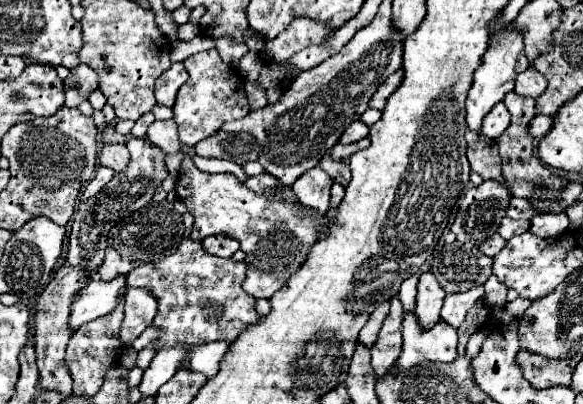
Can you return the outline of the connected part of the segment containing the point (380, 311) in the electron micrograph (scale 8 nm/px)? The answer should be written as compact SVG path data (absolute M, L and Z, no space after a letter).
M381 302L373 310L373 314L367 320L367 324L363 326L363 330L359 332L359 342L363 342L365 346L371 346L377 340L377 332L379 332L379 328L381 328L381 324L383 324L387 314L389 314L389 302Z

